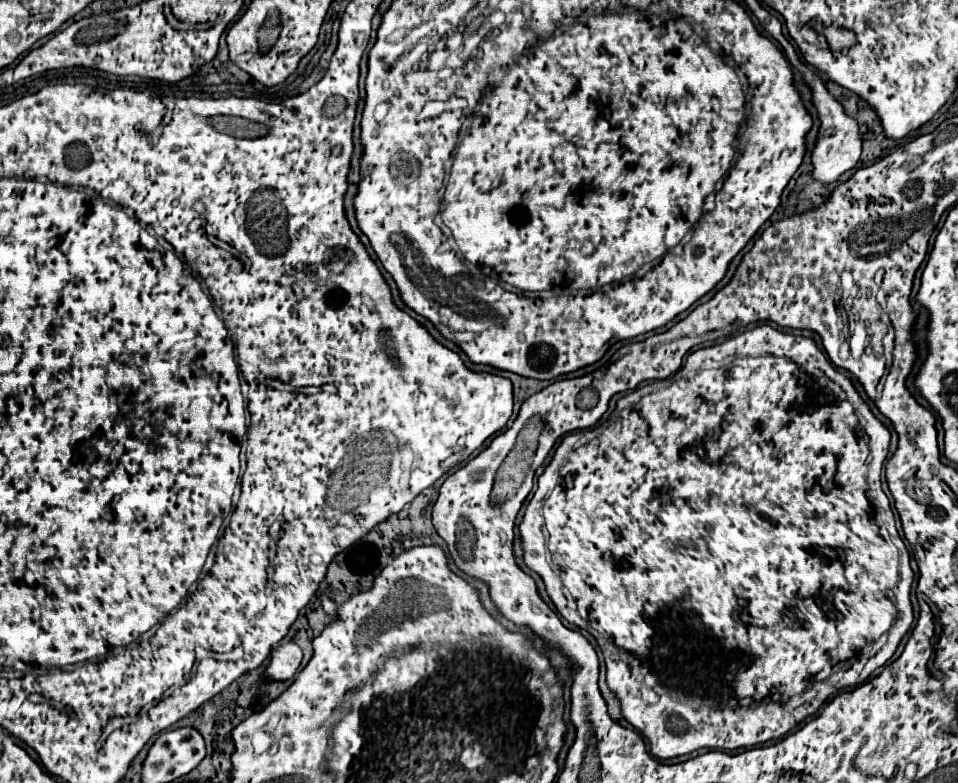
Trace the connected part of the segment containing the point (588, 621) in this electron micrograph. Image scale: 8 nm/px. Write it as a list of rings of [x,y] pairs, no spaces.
[[[760,325],[754,327],[750,331],[744,331],[732,339],[726,339],[722,343],[710,345],[710,347],[702,347],[692,351],[686,357],[686,363],[682,369],[678,369],[674,375],[670,375],[664,381],[656,381],[650,383],[646,387],[640,387],[636,391],[632,391],[630,395],[622,397],[616,405],[616,411],[610,415],[610,419],[602,425],[596,425],[588,431],[580,431],[580,433],[569,433],[564,438],[555,454],[550,459],[548,467],[544,469],[544,473],[538,479],[538,489],[534,493],[534,497],[530,499],[526,513],[524,513],[524,521],[520,523],[520,537],[522,537],[522,549],[524,549],[524,565],[538,573],[546,585],[546,593],[550,595],[552,603],[556,605],[558,613],[572,625],[576,625],[578,629],[588,631],[596,643],[602,649],[604,661],[606,661],[606,669],[608,669],[608,687],[614,691],[614,695],[620,701],[622,707],[622,715],[624,719],[638,729],[650,743],[650,753],[658,759],[672,759],[672,757],[680,757],[680,755],[688,755],[696,749],[724,749],[724,751],[732,751],[732,749],[740,749],[740,747],[754,747],[754,745],[762,745],[768,743],[772,739],[782,739],[786,733],[790,733],[798,723],[802,723],[808,715],[816,713],[820,709],[820,705],[830,697],[836,695],[848,687],[858,687],[862,685],[878,667],[882,667],[896,651],[898,643],[902,641],[902,637],[908,633],[910,625],[912,625],[912,603],[911,603],[911,586],[914,581],[914,573],[910,566],[910,554],[900,538],[895,526],[895,519],[892,512],[892,521],[886,521],[886,513],[892,511],[889,499],[886,496],[884,501],[880,501],[878,495],[874,495],[874,491],[870,489],[868,483],[868,475],[870,475],[870,467],[884,467],[886,457],[888,457],[888,449],[890,449],[890,431],[872,415],[872,411],[866,407],[866,403],[860,399],[858,391],[854,389],[850,377],[838,373],[834,369],[834,365],[824,357],[824,353],[816,347],[816,343],[808,337],[796,337],[796,335],[788,335],[782,333],[770,325]]]

